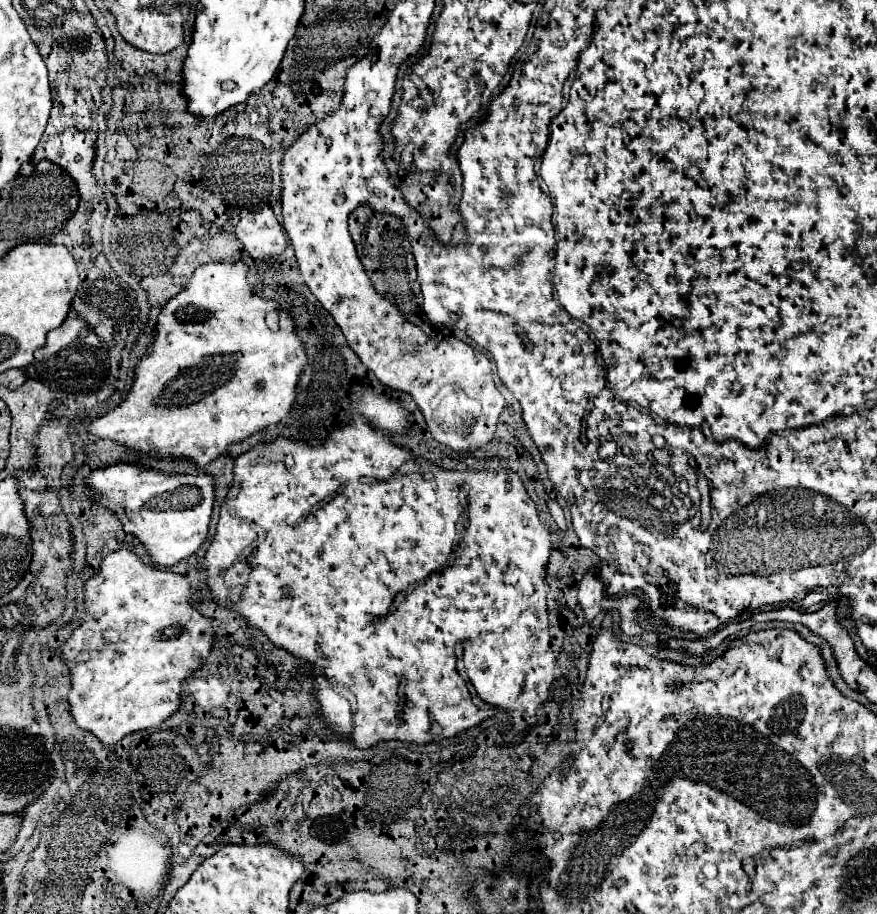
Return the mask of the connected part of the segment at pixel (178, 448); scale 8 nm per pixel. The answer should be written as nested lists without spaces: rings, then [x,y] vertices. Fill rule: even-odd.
[[[237,259],[235,263],[225,263],[225,261],[215,261],[215,263],[207,263],[203,267],[199,267],[191,281],[187,283],[187,287],[175,295],[161,311],[159,315],[159,323],[157,323],[157,339],[149,351],[149,357],[141,359],[135,367],[135,383],[131,387],[131,393],[127,395],[127,399],[115,407],[113,411],[109,411],[105,417],[95,419],[89,425],[89,431],[99,435],[99,437],[109,437],[115,439],[123,445],[127,445],[133,451],[145,451],[151,455],[175,455],[175,457],[185,457],[187,461],[195,463],[197,469],[203,469],[207,463],[211,463],[213,459],[217,459],[219,455],[223,455],[233,443],[239,443],[247,437],[251,437],[253,433],[263,431],[265,427],[279,423],[281,419],[285,419],[295,403],[297,397],[297,383],[299,377],[303,373],[303,367],[307,365],[307,349],[305,343],[299,341],[301,337],[297,335],[297,327],[295,321],[291,317],[291,313],[287,313],[287,309],[281,307],[281,303],[273,301],[273,299],[263,299],[259,295],[255,295],[247,283],[247,271],[249,265],[245,259]]]

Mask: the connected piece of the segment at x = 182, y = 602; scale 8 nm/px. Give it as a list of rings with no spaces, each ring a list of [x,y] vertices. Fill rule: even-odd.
[[[119,549],[107,555],[99,573],[87,581],[85,589],[87,613],[81,625],[61,647],[73,677],[69,705],[79,727],[91,731],[105,745],[113,745],[129,733],[159,727],[181,707],[183,681],[195,675],[209,659],[215,631],[211,627],[211,619],[193,607],[193,589],[183,575],[147,565],[129,549]],[[105,629],[117,629],[121,633],[119,641],[103,643],[101,633]]]

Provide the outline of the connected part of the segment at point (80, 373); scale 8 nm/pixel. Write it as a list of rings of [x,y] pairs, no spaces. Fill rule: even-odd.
[[[71,315],[67,321],[47,335],[47,345],[35,351],[35,359],[27,365],[31,379],[43,381],[51,389],[67,393],[93,393],[107,383],[109,375],[109,349],[103,337],[91,329],[81,315]]]

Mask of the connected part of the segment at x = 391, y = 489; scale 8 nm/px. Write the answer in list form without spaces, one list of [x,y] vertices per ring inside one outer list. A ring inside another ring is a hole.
[[[353,419],[353,421],[349,421],[347,425],[343,425],[341,429],[333,429],[331,435],[333,435],[333,437],[329,437],[325,443],[321,443],[321,445],[317,445],[317,447],[311,447],[311,445],[307,445],[307,443],[291,441],[291,439],[283,439],[283,437],[281,437],[281,439],[277,439],[277,441],[273,441],[273,443],[253,447],[251,451],[243,453],[243,455],[239,457],[239,461],[235,461],[235,469],[233,469],[235,481],[233,481],[233,487],[231,487],[225,503],[221,505],[221,517],[219,517],[219,523],[217,523],[217,533],[215,533],[213,543],[211,543],[211,547],[207,549],[207,555],[205,555],[205,567],[207,567],[207,571],[209,571],[209,587],[211,587],[213,599],[215,599],[217,603],[221,603],[223,607],[233,607],[233,609],[235,609],[239,615],[243,615],[251,625],[263,629],[263,633],[269,637],[271,643],[287,649],[287,651],[293,653],[293,655],[299,655],[299,657],[315,663],[315,675],[317,675],[315,697],[317,697],[319,703],[321,703],[321,709],[323,709],[323,715],[325,715],[325,723],[331,725],[331,731],[333,731],[335,735],[355,741],[357,747],[371,747],[371,745],[377,743],[377,741],[391,739],[391,733],[399,733],[399,739],[403,739],[403,741],[417,741],[417,743],[427,743],[429,739],[431,739],[431,741],[441,741],[443,737],[455,737],[457,733],[461,733],[461,731],[465,731],[465,729],[469,729],[469,727],[473,727],[473,725],[477,725],[477,723],[481,723],[483,719],[489,717],[489,711],[479,709],[477,705],[473,705],[471,693],[469,693],[463,677],[459,675],[457,657],[455,657],[455,645],[457,645],[459,639],[467,639],[467,641],[465,641],[465,653],[463,653],[463,665],[465,665],[465,671],[467,671],[471,683],[475,685],[481,701],[485,701],[485,703],[491,705],[491,707],[501,707],[501,709],[517,709],[517,707],[521,707],[521,709],[535,709],[535,707],[543,705],[543,703],[547,701],[549,687],[551,687],[553,679],[557,677],[557,667],[555,667],[555,665],[547,665],[547,661],[543,661],[543,659],[547,657],[547,653],[551,651],[551,649],[543,649],[543,647],[549,647],[549,643],[547,643],[549,635],[547,635],[547,601],[545,601],[547,581],[545,581],[545,575],[547,575],[547,561],[549,561],[549,551],[551,551],[551,539],[549,539],[549,531],[539,523],[539,515],[537,515],[535,503],[529,499],[529,495],[527,495],[521,479],[519,479],[515,473],[503,473],[503,471],[501,471],[501,473],[491,473],[491,471],[463,471],[463,473],[461,473],[461,471],[443,471],[443,469],[439,469],[439,467],[433,467],[433,465],[427,463],[427,461],[419,461],[423,467],[413,467],[413,469],[409,469],[409,471],[413,471],[413,473],[401,475],[401,473],[399,473],[401,467],[409,465],[409,451],[405,451],[405,449],[397,447],[395,443],[391,443],[391,437],[389,437],[387,433],[379,433],[377,429],[371,429],[363,419]],[[460,521],[464,524],[465,529],[467,529],[467,533],[465,533],[463,541],[457,545],[457,523]],[[415,583],[419,583],[419,585],[417,585],[411,593],[407,593],[407,597],[395,607],[393,613],[389,613],[389,607],[395,603],[395,599],[397,599],[399,595],[403,595],[403,593],[405,593],[411,585],[415,585]],[[537,637],[541,637],[541,671],[535,667],[537,663],[533,663],[533,653],[537,651],[537,647],[535,647]],[[402,682],[404,682],[405,687],[405,705],[403,705],[402,712],[400,713],[401,721],[407,721],[407,729],[399,729],[399,723],[401,723],[401,721],[399,721],[400,699],[398,693],[399,686]]]

